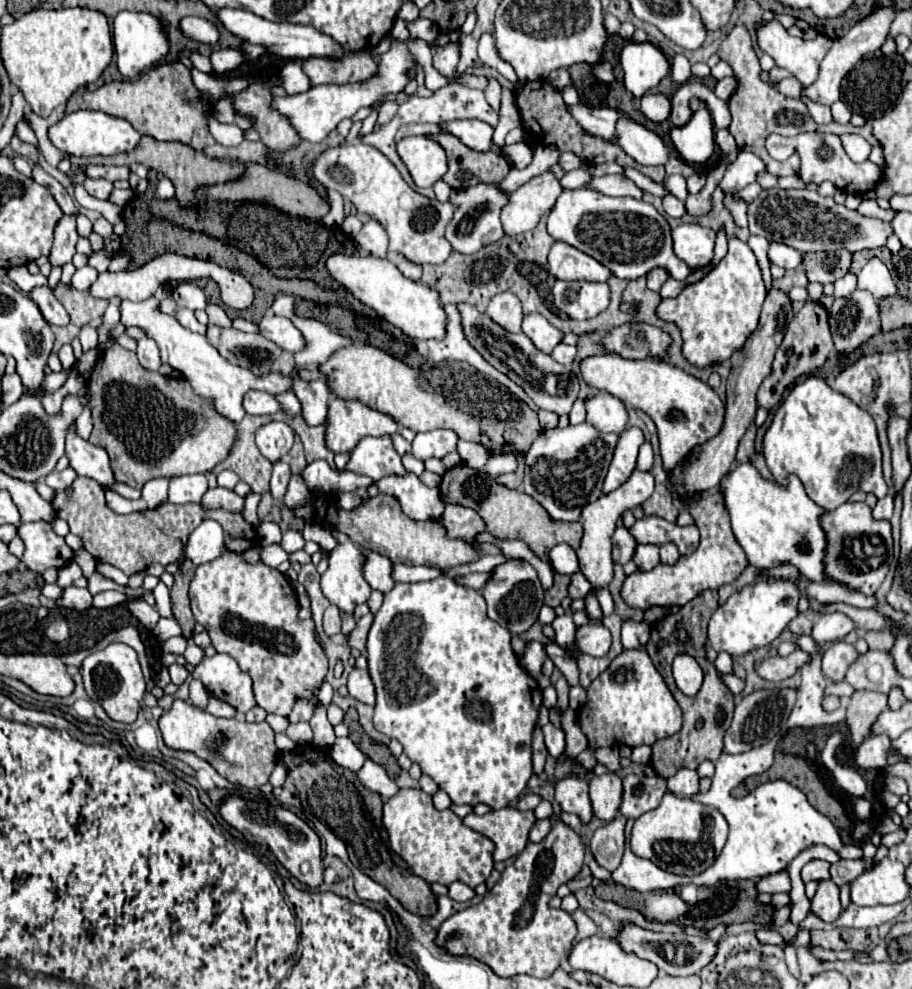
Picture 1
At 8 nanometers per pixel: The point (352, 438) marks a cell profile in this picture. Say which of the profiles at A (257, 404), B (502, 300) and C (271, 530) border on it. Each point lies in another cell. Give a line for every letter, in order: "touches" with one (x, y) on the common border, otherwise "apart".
A: apart
B: apart
C: apart

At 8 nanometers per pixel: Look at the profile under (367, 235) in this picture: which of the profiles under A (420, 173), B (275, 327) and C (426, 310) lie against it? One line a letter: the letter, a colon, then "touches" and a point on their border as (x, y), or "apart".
A: apart
B: apart
C: touches (371, 255)

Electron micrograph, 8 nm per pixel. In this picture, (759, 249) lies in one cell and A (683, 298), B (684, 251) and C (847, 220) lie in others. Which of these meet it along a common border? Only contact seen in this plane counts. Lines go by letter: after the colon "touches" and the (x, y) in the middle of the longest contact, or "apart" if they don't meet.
A: touches (757, 263)
B: apart
C: touches (761, 235)

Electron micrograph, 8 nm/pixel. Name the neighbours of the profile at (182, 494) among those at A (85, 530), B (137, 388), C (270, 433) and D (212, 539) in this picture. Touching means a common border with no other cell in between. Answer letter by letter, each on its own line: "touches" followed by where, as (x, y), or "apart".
A: touches (183, 504)
B: touches (188, 474)
C: apart
D: apart

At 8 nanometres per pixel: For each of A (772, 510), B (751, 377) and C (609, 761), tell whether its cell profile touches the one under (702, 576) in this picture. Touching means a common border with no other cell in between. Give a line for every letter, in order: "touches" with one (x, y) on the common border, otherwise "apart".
A: touches (731, 527)
B: touches (691, 495)
C: apart

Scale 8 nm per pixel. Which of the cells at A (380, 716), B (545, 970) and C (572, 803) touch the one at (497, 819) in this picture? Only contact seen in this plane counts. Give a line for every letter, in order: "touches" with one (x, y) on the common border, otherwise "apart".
A: touches (504, 807)
B: touches (520, 853)
C: apart

